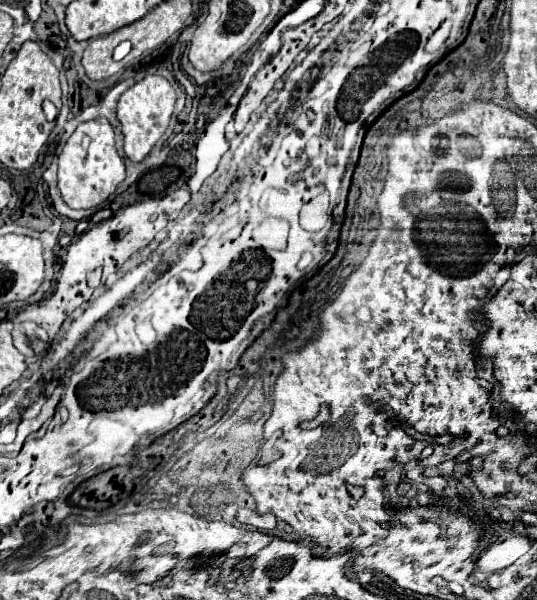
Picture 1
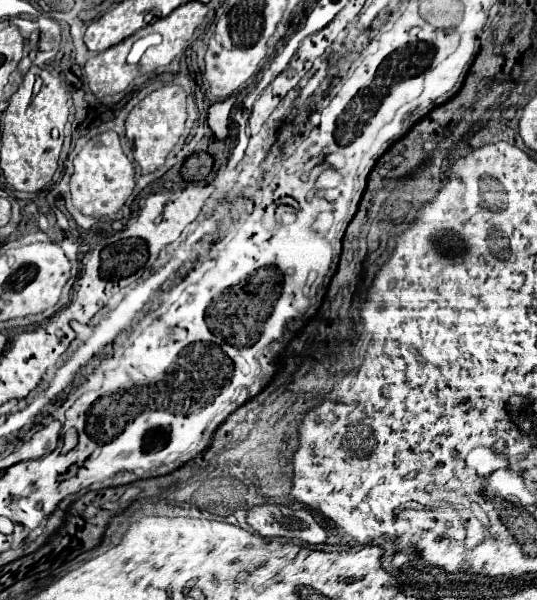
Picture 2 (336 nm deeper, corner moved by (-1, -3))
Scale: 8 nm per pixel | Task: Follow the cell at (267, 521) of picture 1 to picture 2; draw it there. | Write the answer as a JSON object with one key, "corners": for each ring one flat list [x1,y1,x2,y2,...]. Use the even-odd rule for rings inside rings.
{"corners":[[258,505,248,511,248,525,262,537,300,539,316,545,326,541,326,529,316,523,306,509,290,509,286,505]]}

